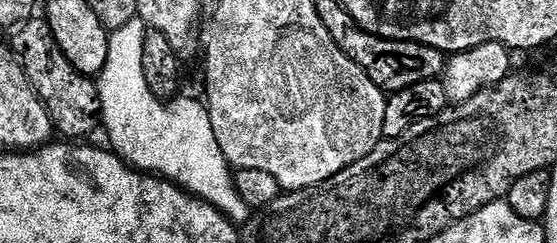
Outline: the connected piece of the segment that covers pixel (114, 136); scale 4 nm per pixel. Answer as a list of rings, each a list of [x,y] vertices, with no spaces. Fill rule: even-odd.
[[[138,19],[129,23],[127,27],[112,30],[109,38],[109,59],[105,64],[104,72],[99,75],[96,87],[101,98],[103,133],[109,136],[110,143],[108,144],[112,152],[132,168],[142,173],[151,173],[154,177],[166,181],[172,181],[186,193],[191,193],[201,201],[215,206],[234,225],[244,226],[250,220],[251,210],[237,190],[234,170],[219,147],[219,139],[215,139],[215,127],[211,127],[208,108],[202,102],[200,105],[197,101],[181,101],[182,99],[174,99],[166,103],[153,94],[151,87],[147,87],[147,75],[145,74],[143,42],[146,37],[147,26],[144,21]]]

